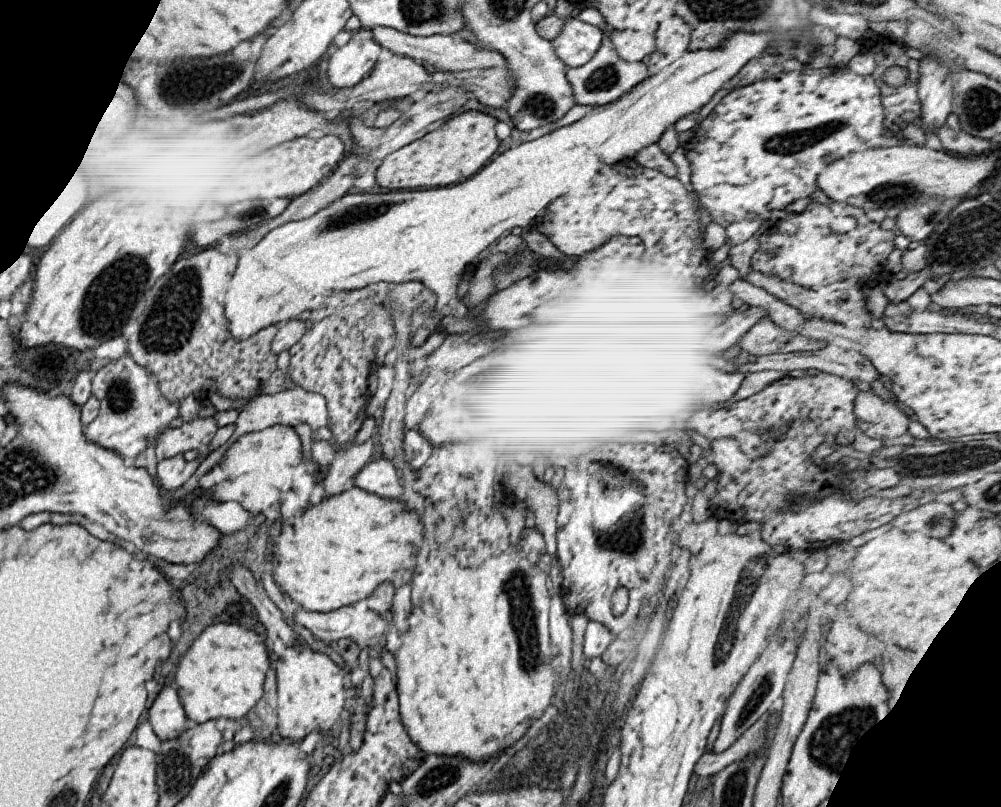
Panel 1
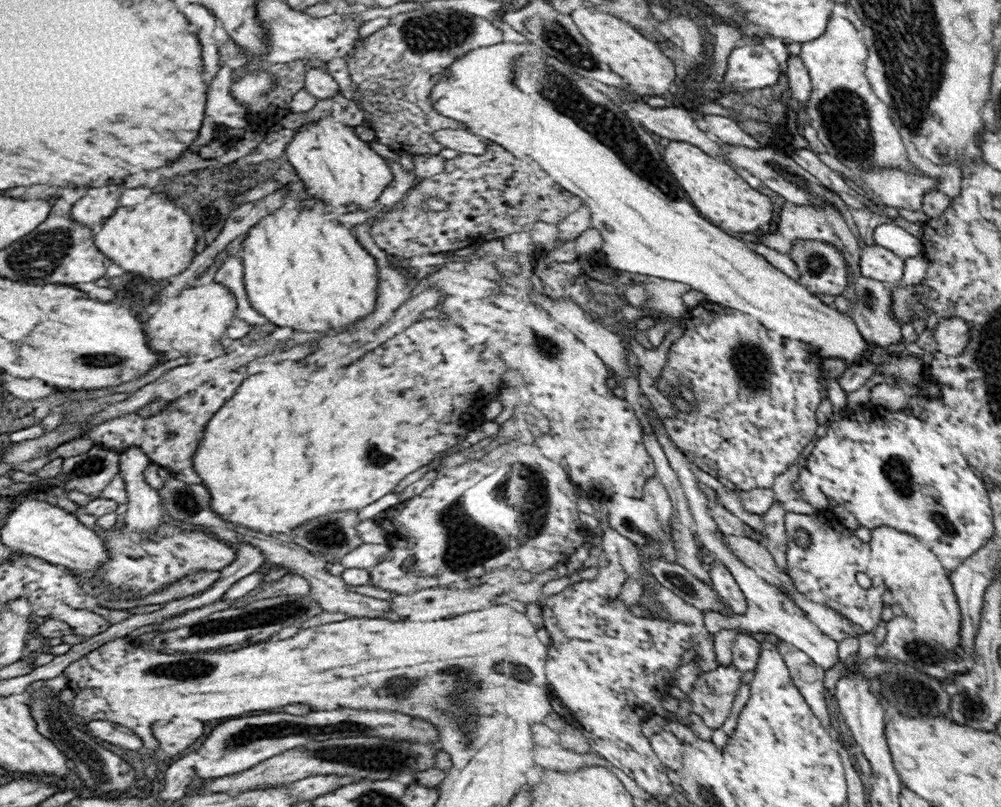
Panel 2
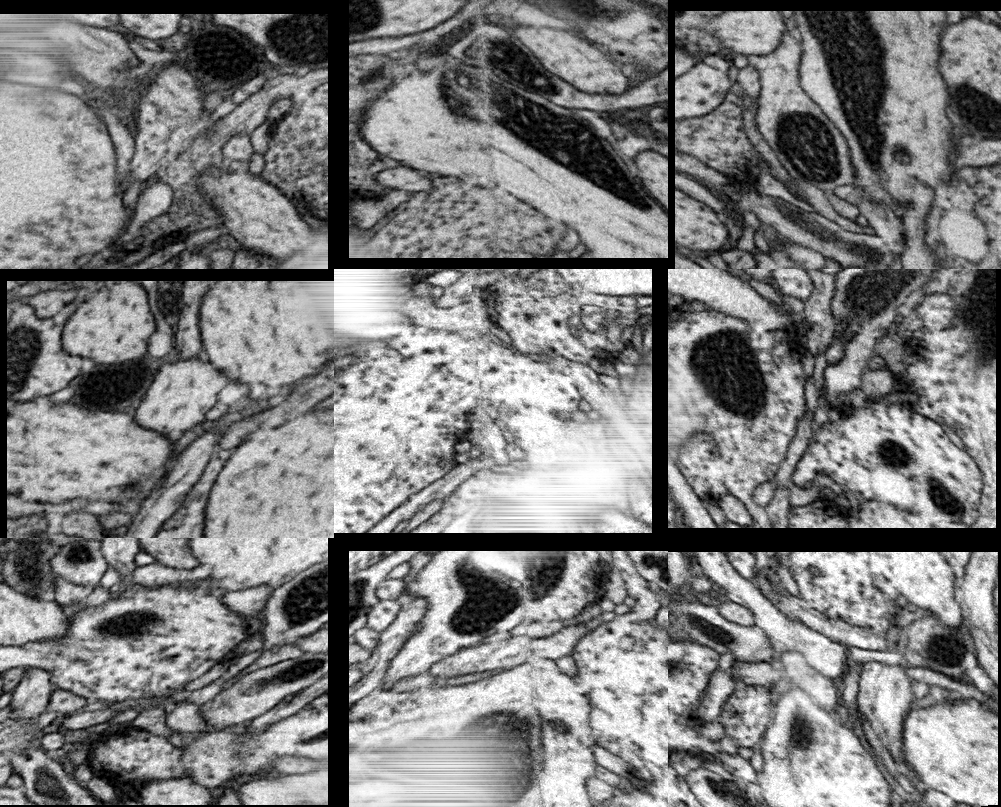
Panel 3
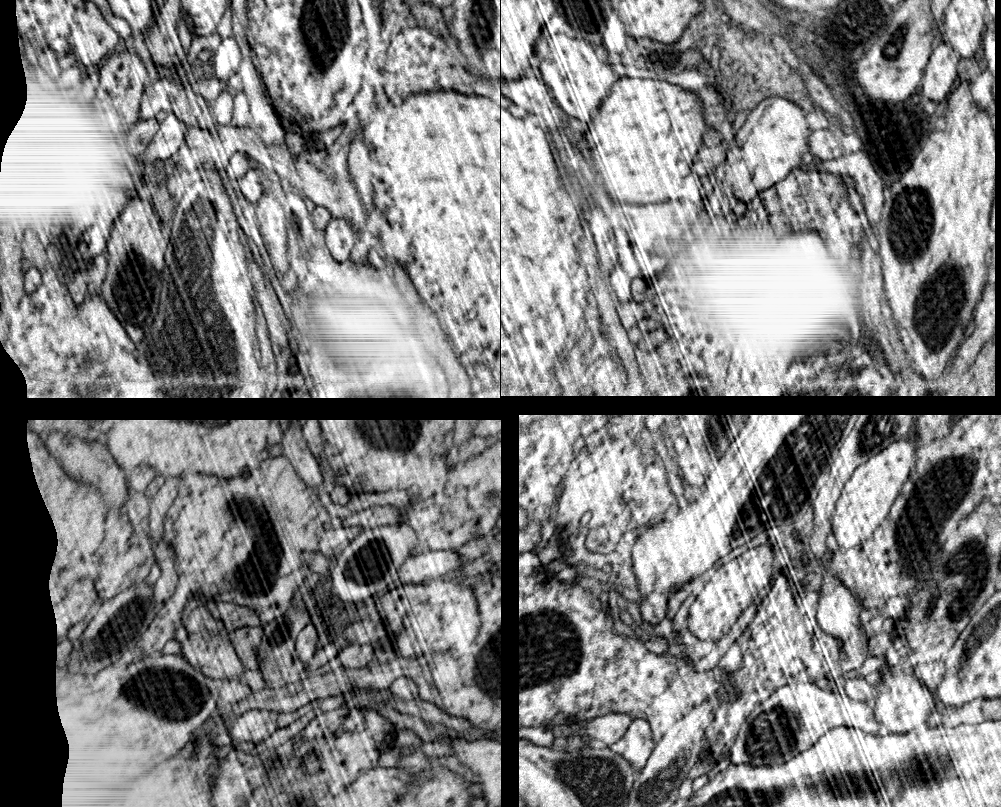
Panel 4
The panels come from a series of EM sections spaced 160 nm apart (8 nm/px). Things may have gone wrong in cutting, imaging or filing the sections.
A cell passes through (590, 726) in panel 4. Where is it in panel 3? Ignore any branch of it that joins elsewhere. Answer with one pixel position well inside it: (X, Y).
(791, 276)

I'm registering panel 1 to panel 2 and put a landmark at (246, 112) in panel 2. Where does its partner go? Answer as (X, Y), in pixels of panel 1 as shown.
(144, 525)

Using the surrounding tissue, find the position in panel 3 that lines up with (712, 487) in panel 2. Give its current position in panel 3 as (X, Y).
(695, 492)

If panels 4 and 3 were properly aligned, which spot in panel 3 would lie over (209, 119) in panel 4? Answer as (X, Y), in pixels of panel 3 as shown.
(253, 734)

